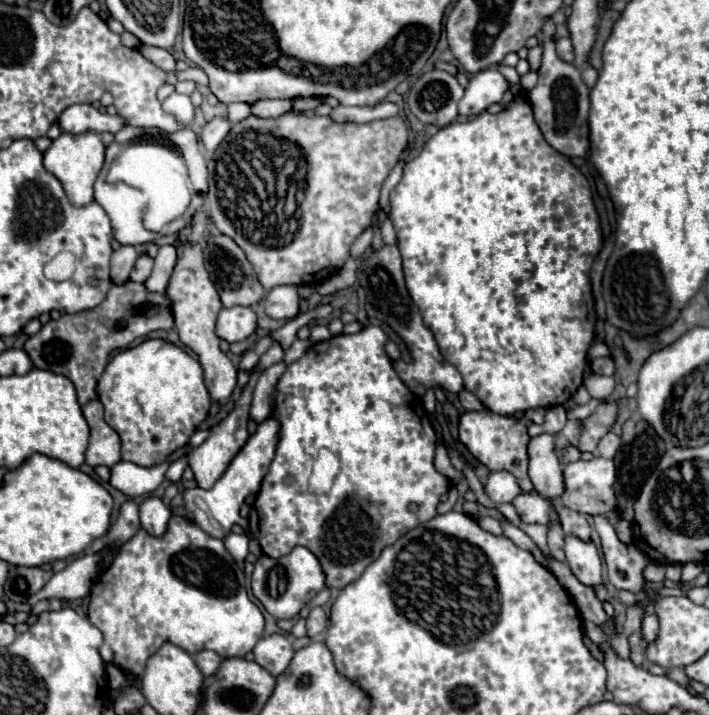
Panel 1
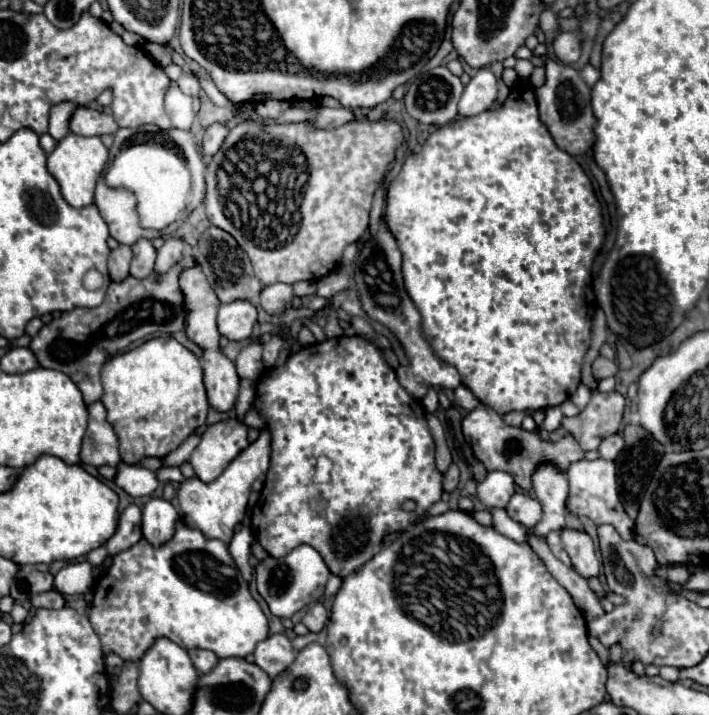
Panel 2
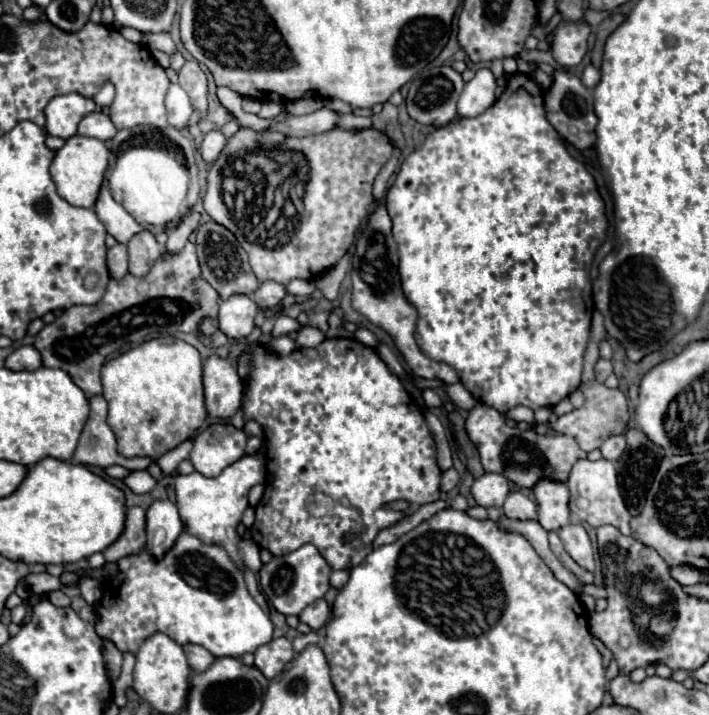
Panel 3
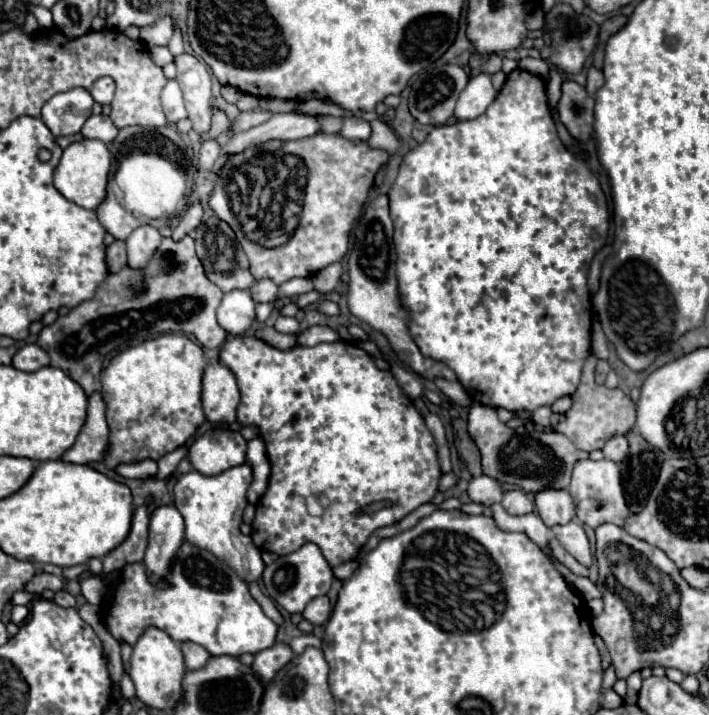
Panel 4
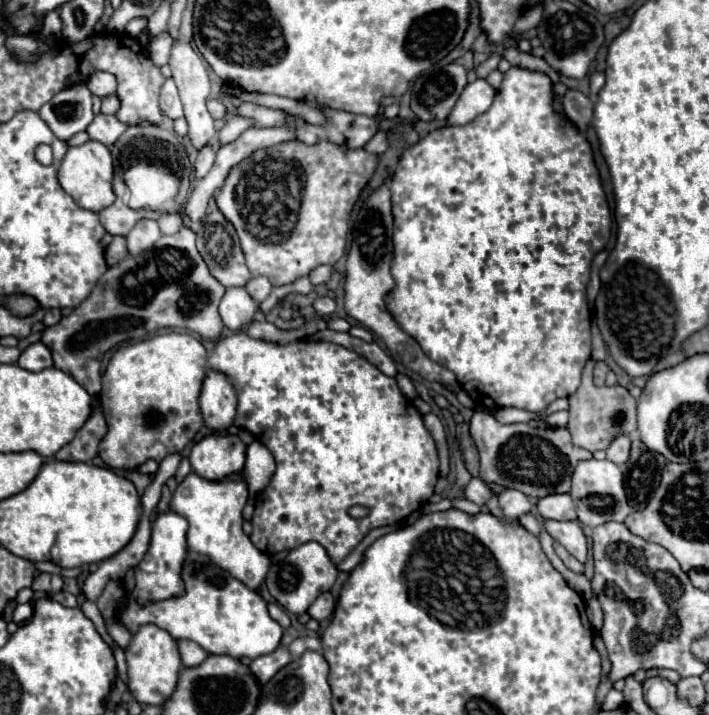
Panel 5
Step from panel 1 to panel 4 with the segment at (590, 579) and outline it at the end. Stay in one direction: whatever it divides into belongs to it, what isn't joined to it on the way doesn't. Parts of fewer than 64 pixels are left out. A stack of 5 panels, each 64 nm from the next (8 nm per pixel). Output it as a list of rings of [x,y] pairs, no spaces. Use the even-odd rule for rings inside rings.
[[[568,522],[564,526],[552,526],[552,534],[560,540],[560,544],[582,564],[590,566],[592,564],[592,552],[590,552],[590,542],[586,538],[586,532],[580,522]]]

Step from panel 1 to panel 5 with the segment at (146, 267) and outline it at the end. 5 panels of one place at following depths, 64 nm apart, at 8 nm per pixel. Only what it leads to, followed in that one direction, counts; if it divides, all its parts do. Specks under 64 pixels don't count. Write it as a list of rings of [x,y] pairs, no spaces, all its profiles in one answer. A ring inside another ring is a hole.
[[[150,218],[138,220],[136,226],[132,228],[132,232],[126,236],[130,254],[138,254],[142,250],[152,248],[160,236],[162,236],[162,232],[160,232],[156,220],[150,220]]]

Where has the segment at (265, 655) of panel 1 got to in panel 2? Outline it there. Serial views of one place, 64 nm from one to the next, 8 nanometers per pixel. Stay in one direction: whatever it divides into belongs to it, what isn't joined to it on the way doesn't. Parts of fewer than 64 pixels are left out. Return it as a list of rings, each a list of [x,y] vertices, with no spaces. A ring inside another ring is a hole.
[[[274,634],[256,646],[254,658],[256,658],[256,664],[270,678],[276,678],[292,664],[292,660],[296,658],[296,652],[292,648],[292,642],[284,634]]]

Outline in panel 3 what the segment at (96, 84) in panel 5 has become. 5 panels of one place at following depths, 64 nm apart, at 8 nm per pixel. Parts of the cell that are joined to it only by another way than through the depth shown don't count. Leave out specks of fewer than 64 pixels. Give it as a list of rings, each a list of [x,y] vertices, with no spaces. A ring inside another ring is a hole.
[[[104,82],[104,84],[100,86],[100,90],[96,92],[96,96],[94,96],[94,102],[96,102],[98,106],[110,106],[112,100],[114,100],[114,86],[112,86],[110,82]]]

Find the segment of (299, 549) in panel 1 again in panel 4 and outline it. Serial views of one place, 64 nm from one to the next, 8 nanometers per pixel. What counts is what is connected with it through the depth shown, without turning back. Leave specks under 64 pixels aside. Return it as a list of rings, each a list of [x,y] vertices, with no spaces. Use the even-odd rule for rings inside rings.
[[[308,542],[302,548],[298,548],[296,552],[280,556],[276,562],[268,564],[262,580],[264,580],[268,596],[278,606],[282,606],[286,612],[294,614],[294,612],[302,612],[310,600],[324,596],[330,590],[330,586],[334,582],[334,572],[332,572],[332,566],[326,562],[324,554],[320,552],[320,548],[312,542]]]

